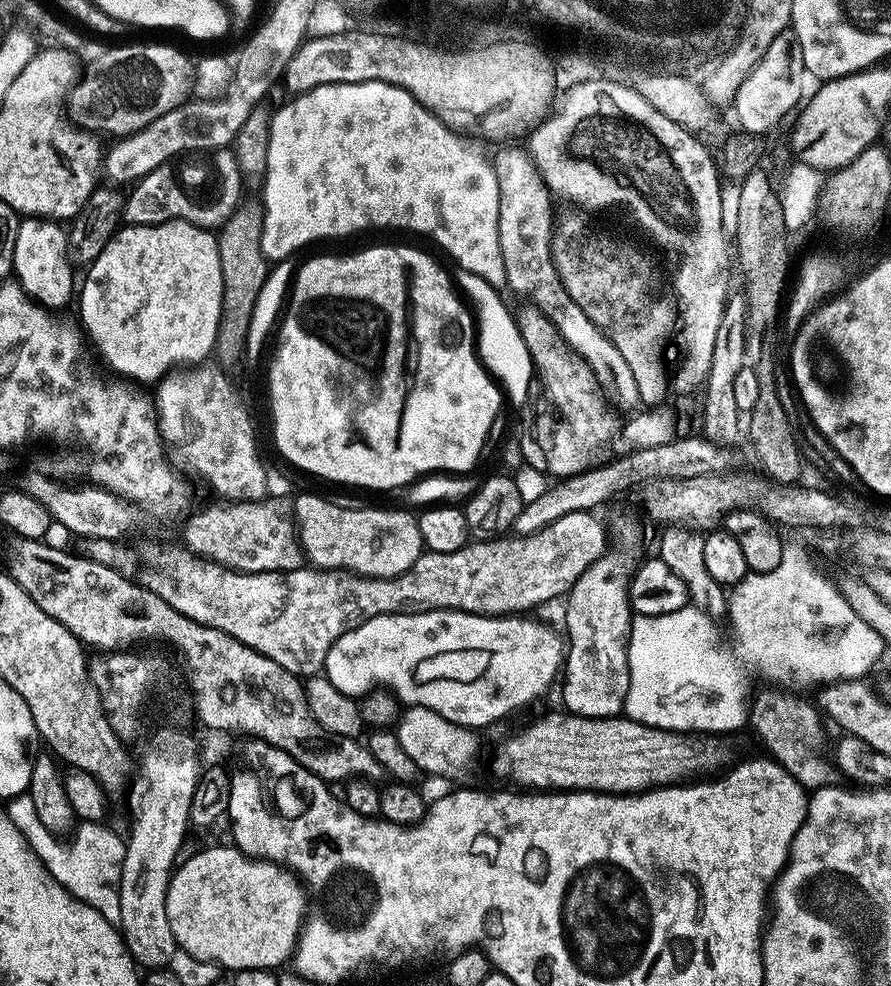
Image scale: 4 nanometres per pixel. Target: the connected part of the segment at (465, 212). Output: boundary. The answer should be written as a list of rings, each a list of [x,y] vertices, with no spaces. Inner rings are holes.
[[[377,80],[327,84],[291,99],[272,115],[268,170],[262,179],[262,250],[269,262],[284,260],[295,248],[327,236],[348,236],[363,228],[409,228],[437,240],[461,269],[481,275],[496,289],[508,288],[502,246],[498,242],[498,178],[487,155],[475,152],[461,133],[445,126],[397,84]]]

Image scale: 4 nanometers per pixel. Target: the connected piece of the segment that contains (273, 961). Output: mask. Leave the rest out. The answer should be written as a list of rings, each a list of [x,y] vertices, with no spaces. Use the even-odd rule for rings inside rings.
[[[229,846],[229,848],[204,848],[201,852],[196,852],[184,865],[172,873],[168,880],[168,889],[166,890],[166,918],[170,918],[170,930],[176,939],[176,947],[179,951],[186,954],[194,954],[194,958],[209,960],[219,964],[221,969],[239,970],[241,968],[266,968],[276,970],[281,967],[280,963],[284,959],[291,957],[294,952],[296,938],[299,935],[299,927],[306,910],[306,894],[301,888],[299,881],[286,868],[279,864],[272,863],[271,860],[257,860],[253,857],[244,855],[239,848]]]

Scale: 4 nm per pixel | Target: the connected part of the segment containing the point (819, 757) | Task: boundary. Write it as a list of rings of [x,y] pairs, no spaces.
[[[780,694],[784,696],[762,696],[750,706],[750,728],[760,735],[760,740],[769,748],[771,759],[798,781],[805,790],[831,788],[841,779],[842,773],[835,759],[824,757],[820,747],[824,736],[820,733],[821,713],[815,703],[807,704],[800,694]]]

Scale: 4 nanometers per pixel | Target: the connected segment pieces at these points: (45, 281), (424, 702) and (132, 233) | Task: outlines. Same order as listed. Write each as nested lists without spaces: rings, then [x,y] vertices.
[[[24,218],[20,225],[14,229],[12,240],[12,272],[21,288],[34,300],[49,309],[56,310],[59,304],[64,304],[68,299],[73,299],[74,284],[72,288],[72,264],[68,246],[68,233],[57,221],[43,218]]]
[[[402,611],[382,614],[362,622],[357,628],[350,629],[349,632],[343,632],[336,639],[334,646],[330,646],[330,650],[326,654],[323,675],[327,676],[328,681],[334,686],[338,686],[338,690],[342,690],[342,694],[347,696],[359,698],[367,692],[381,688],[391,692],[400,701],[401,705],[434,710],[434,714],[442,714],[442,718],[454,722],[458,726],[481,730],[480,728],[486,727],[487,724],[492,724],[495,720],[500,720],[503,716],[508,716],[518,708],[524,707],[531,700],[538,699],[551,686],[552,679],[555,676],[557,679],[558,673],[561,671],[562,661],[566,656],[565,641],[561,637],[559,640],[546,625],[539,624],[536,620],[524,619],[528,618],[520,614],[512,614],[507,618],[501,618],[499,616],[475,616],[469,612],[463,614],[429,614],[427,612]]]
[[[167,220],[161,224],[124,224],[116,229],[106,250],[102,250],[102,254],[98,254],[98,258],[87,265],[86,272],[88,272],[88,277],[85,278],[84,285],[81,288],[79,285],[78,288],[78,300],[80,296],[78,320],[94,345],[95,351],[102,358],[104,355],[105,360],[120,371],[117,373],[133,378],[143,385],[152,386],[163,380],[177,366],[185,365],[187,362],[200,362],[213,355],[222,314],[222,258],[218,254],[218,236],[215,231],[200,228],[185,220]]]

